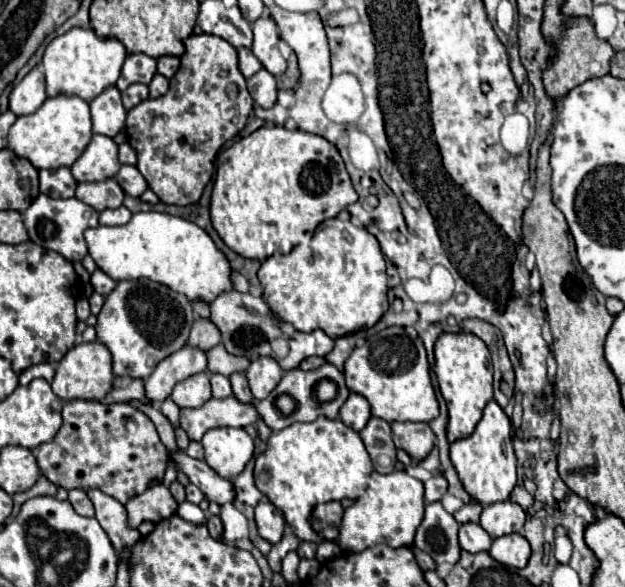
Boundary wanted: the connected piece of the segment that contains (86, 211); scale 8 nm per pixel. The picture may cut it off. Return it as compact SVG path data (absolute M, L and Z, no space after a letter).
M40 194L32 202L32 206L24 212L24 224L26 224L28 236L34 244L48 248L48 250L54 250L70 262L80 262L88 254L84 232L88 228L98 226L98 212L78 198L54 200L54 198L48 198L46 194Z

